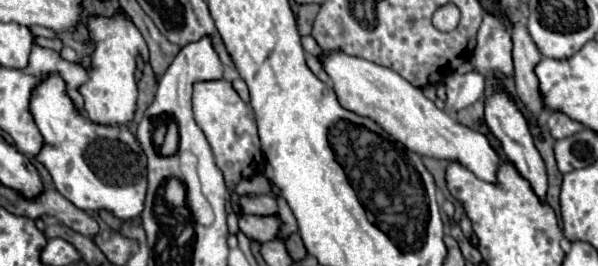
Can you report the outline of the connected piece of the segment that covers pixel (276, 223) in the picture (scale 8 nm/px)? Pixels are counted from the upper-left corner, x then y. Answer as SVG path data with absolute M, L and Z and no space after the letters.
M242 216L238 220L240 224L240 230L254 242L270 242L270 240L276 240L278 234L280 234L280 228L282 228L282 222L280 222L280 216Z

